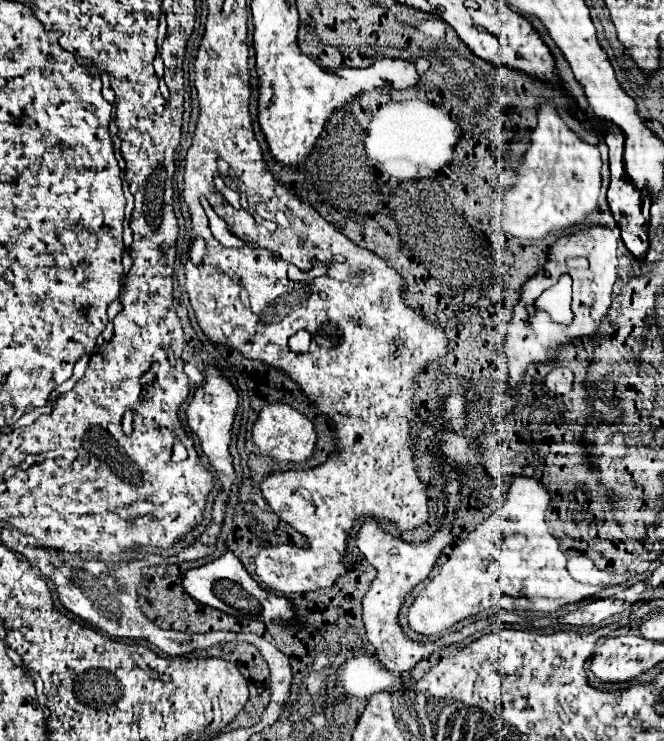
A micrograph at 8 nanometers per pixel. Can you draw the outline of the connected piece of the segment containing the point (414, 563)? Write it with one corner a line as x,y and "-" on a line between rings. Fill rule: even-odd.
444,468
444,478
448,482
446,486
446,516
444,516
444,522
442,522
442,528
428,540
428,542
422,542
422,544
406,544
390,534
386,534
374,518
366,518
362,528
360,528
360,534
358,534
358,548
360,552
366,556
366,560
378,570
378,576
372,580
370,584
370,590
366,592
364,600
362,600
362,608
364,608
364,626
366,626
366,636
368,640
372,642
372,646
376,648
376,656
378,660
392,672
402,672
402,670
410,670
418,660
422,658
428,658
430,654
434,654
436,650
440,650
442,646
449,646
454,643
459,643
465,638
476,635
478,633
484,633
491,621
489,618
483,618
475,623
471,623
468,627
464,627
459,631
446,634
430,644
422,644
422,642
416,642
416,640
410,640
404,632
402,632
402,626
398,622
398,612
400,612
400,606
404,604
406,596
412,592
414,586
418,582
422,582
432,566
436,564
436,560
440,558
442,550
446,546
452,544
452,524
454,524
454,518
456,518
456,510
462,502
462,492
460,492
460,482
456,478
456,474
448,474
448,468

